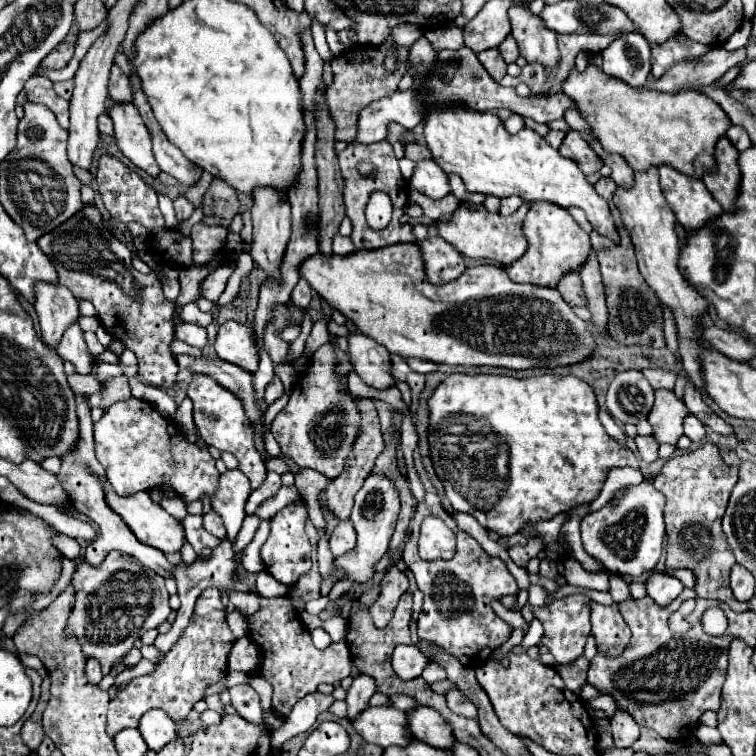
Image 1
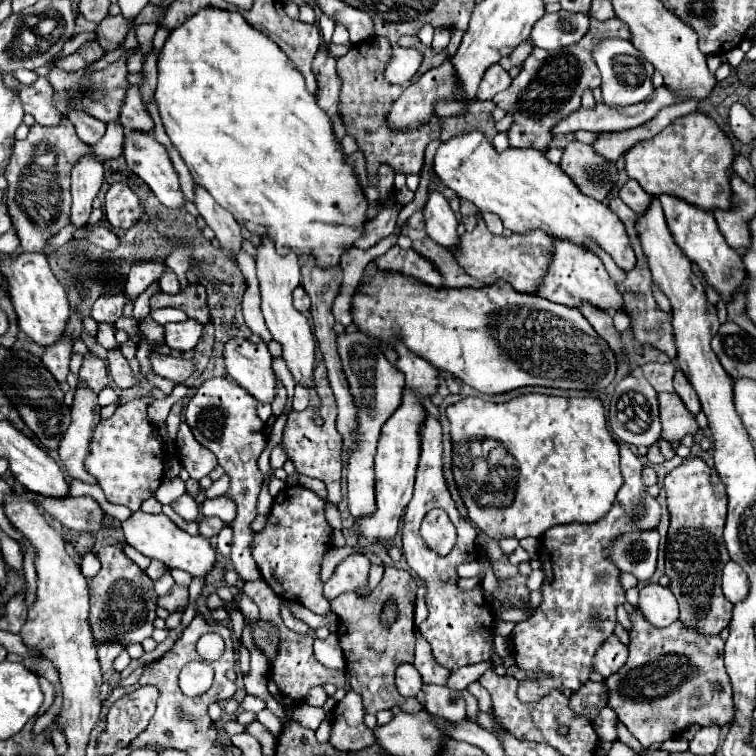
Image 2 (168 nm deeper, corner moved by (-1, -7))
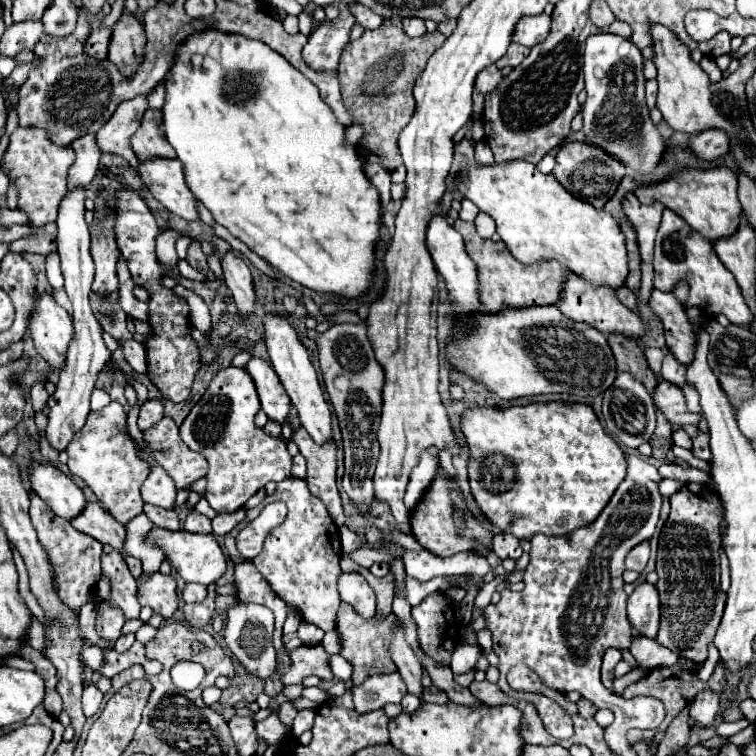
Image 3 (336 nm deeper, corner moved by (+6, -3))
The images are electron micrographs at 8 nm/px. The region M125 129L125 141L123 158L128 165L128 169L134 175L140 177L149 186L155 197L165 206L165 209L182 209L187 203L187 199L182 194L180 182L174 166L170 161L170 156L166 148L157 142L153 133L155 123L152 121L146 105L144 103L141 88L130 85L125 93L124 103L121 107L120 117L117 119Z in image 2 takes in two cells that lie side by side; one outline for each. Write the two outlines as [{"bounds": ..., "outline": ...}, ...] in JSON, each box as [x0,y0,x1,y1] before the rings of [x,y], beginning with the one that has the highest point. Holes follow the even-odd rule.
[{"bounds":[117,85,155,135],"outline":[[[130,85],[125,93],[124,103],[117,121],[125,131],[135,130],[135,132],[144,132],[148,135],[153,133],[155,123],[148,114],[140,87]]]},{"bounds":[123,130,187,209],"outline":[[[135,130],[125,131],[123,158],[128,165],[128,169],[134,175],[140,177],[149,186],[155,197],[165,206],[165,209],[182,209],[187,203],[187,199],[182,194],[180,182],[174,166],[170,161],[170,156],[166,148],[157,142],[154,135],[148,135],[144,132],[135,132]]]}]

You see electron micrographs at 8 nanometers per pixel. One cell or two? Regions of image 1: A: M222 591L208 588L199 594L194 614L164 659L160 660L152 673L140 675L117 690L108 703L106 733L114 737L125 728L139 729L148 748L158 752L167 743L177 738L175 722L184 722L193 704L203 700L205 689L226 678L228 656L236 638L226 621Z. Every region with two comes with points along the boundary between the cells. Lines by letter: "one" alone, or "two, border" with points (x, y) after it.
A: two, border (174, 722), (161, 709), (154, 707), (147, 710), (138, 719), (137, 727)

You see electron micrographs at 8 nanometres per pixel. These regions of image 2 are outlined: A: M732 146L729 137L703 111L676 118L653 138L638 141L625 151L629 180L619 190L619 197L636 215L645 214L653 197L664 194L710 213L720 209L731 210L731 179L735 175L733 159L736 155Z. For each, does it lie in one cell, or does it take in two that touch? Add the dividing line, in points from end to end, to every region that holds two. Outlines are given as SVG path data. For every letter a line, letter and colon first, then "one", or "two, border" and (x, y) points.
A: two, border (629, 179), (633, 179), (652, 197)

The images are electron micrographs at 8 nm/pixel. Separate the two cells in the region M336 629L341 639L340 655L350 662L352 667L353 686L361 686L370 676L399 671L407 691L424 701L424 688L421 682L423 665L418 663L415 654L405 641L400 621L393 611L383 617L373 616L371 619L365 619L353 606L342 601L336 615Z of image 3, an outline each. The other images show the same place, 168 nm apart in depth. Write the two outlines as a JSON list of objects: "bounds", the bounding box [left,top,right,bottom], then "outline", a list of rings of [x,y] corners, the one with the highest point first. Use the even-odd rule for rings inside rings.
[{"bounds":[336,601,398,686],"outline":[[[343,601],[340,603],[336,615],[336,629],[341,639],[340,655],[351,664],[351,684],[353,686],[361,686],[370,676],[398,671],[390,654],[397,622],[398,618],[393,611],[383,617],[373,616],[371,619],[365,619],[350,604]]]},{"bounds":[390,621,424,701],"outline":[[[400,621],[396,623],[396,633],[393,635],[392,647],[390,647],[390,654],[393,657],[393,662],[398,668],[401,678],[405,681],[407,691],[415,694],[417,698],[424,701],[423,698],[423,684],[422,672],[423,665],[418,663],[415,654],[411,651],[407,642],[405,641],[404,633],[402,633]]]}]

